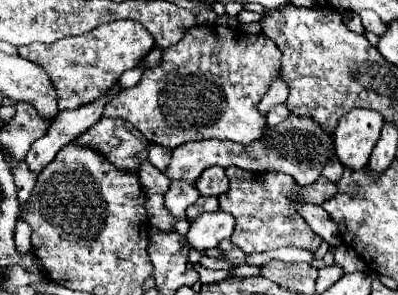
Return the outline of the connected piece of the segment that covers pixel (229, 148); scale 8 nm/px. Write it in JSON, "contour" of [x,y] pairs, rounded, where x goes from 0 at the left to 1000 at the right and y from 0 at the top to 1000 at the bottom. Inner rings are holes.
{"contour":[[[729,383],[704,424],[673,431],[663,464],[628,485],[623,498],[598,492],[588,478],[553,478],[553,471],[513,471],[513,478],[452,492],[447,505],[432,512],[432,539],[412,593],[422,607],[462,607],[462,614],[487,620],[503,600],[503,586],[533,559],[553,559],[553,566],[588,559],[588,566],[638,580],[638,586],[668,586],[668,580],[724,586],[744,607],[749,627],[769,634],[769,627],[784,627],[809,593],[809,573],[819,546],[834,539],[834,525],[839,525],[834,458],[814,444],[804,417],[794,417],[789,403],[749,397]]]}

